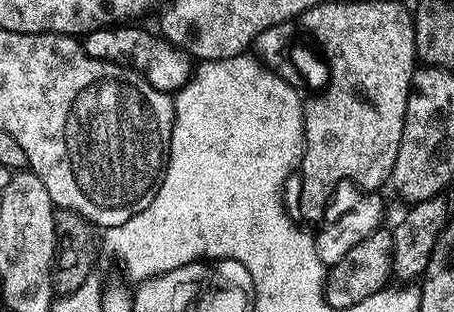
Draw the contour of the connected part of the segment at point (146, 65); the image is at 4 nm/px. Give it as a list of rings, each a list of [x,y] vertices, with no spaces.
[[[107,26],[90,32],[82,40],[82,49],[92,58],[100,58],[104,62],[119,64],[139,72],[156,90],[177,93],[184,87],[192,75],[192,60],[183,48],[169,44],[153,31],[145,32],[142,28],[126,28],[130,26]]]

